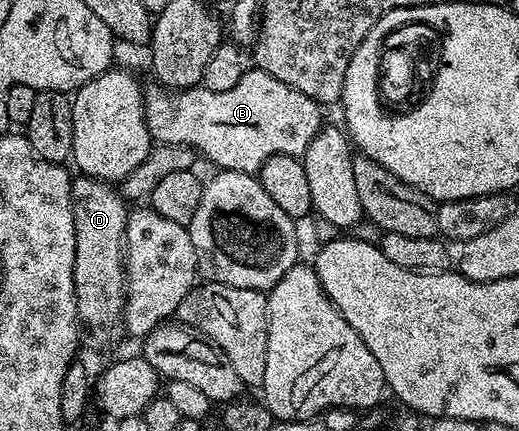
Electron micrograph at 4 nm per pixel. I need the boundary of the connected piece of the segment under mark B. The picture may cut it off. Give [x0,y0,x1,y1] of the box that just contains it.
[145,69,325,173]

